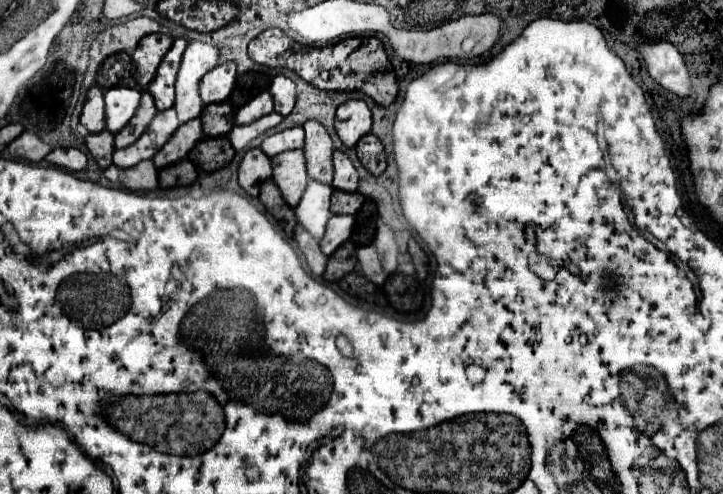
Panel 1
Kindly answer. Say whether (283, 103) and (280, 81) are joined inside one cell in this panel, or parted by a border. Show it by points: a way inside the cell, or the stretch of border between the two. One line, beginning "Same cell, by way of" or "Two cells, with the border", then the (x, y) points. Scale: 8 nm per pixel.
Same cell, by way of (280, 92)

